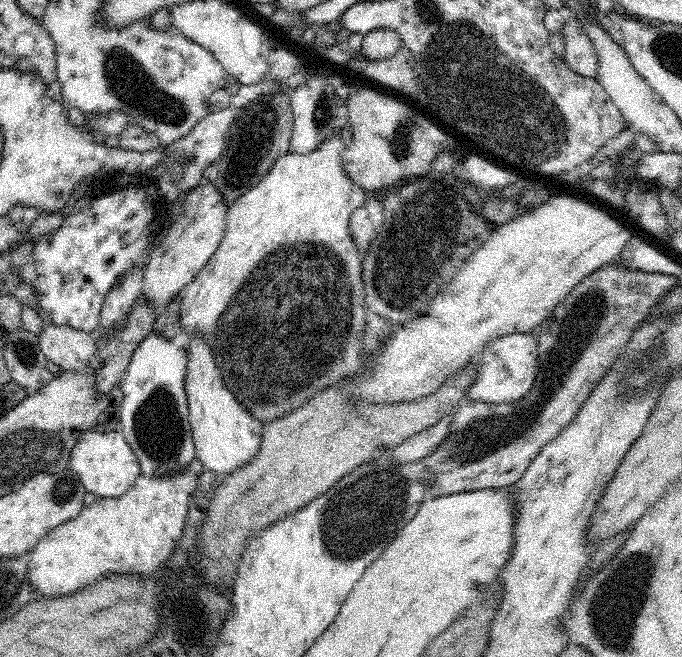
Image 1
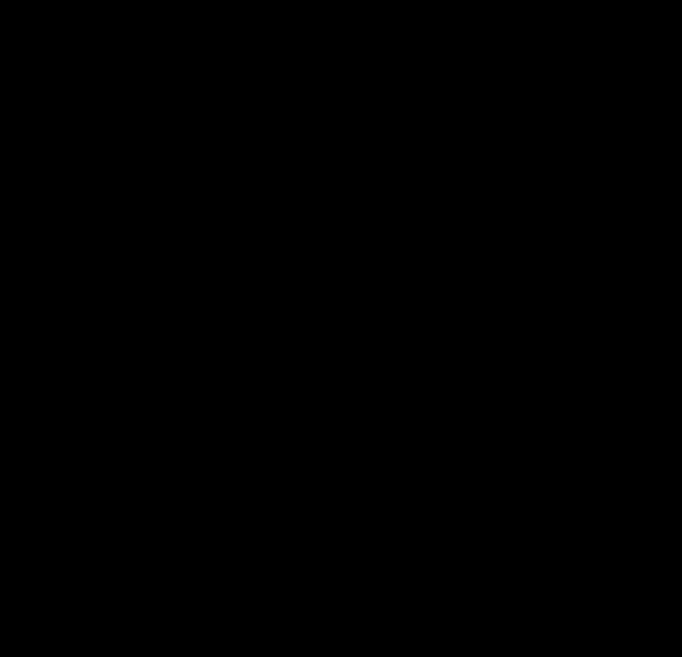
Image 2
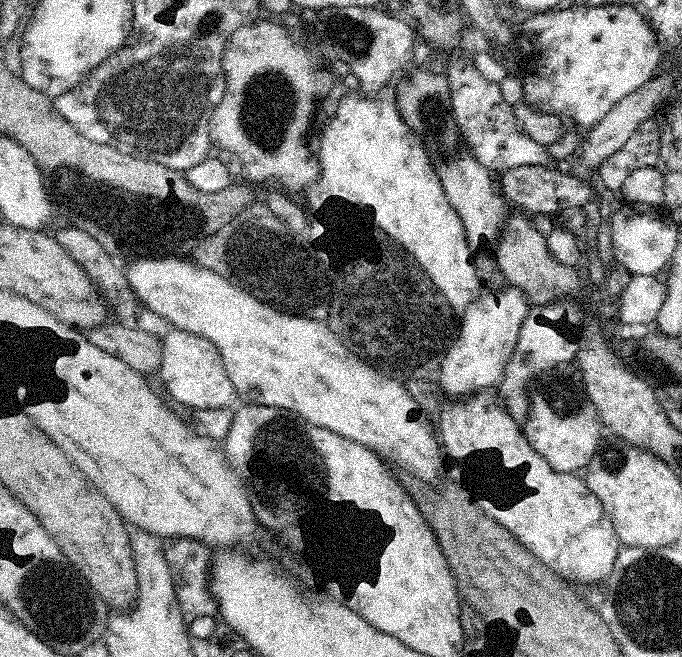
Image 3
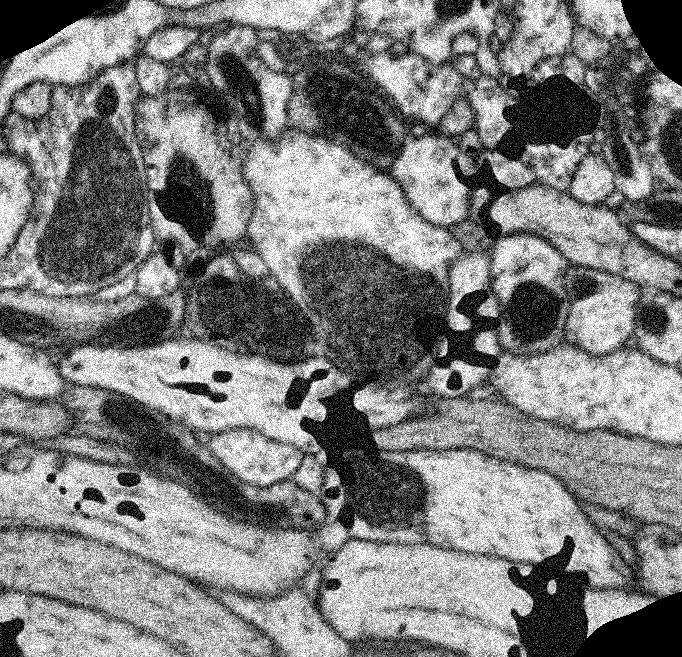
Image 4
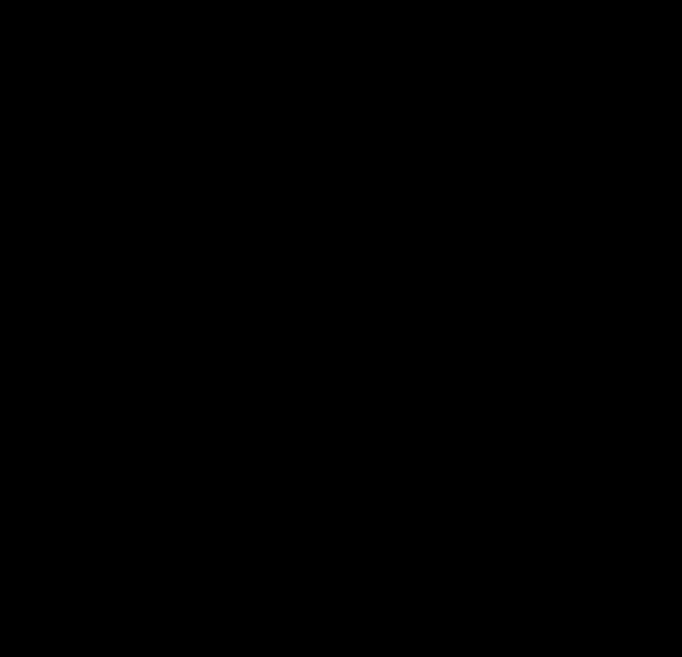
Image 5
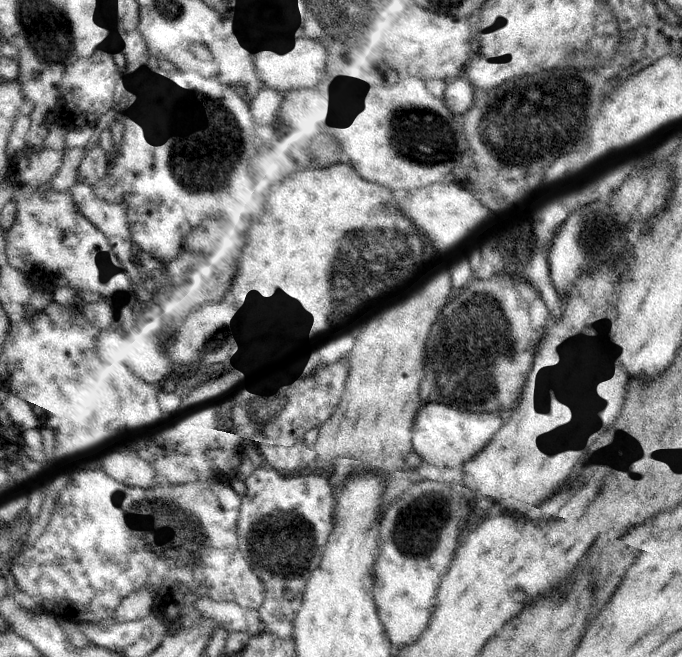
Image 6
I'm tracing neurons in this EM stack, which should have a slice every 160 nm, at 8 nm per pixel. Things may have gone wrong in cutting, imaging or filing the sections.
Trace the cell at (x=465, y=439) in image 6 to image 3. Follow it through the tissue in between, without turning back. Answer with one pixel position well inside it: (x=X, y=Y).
(x=192, y=370)

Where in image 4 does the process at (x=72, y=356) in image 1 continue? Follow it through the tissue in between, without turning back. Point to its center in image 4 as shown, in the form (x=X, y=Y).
(x=594, y=182)

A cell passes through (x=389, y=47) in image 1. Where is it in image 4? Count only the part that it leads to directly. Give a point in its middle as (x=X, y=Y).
(x=153, y=79)

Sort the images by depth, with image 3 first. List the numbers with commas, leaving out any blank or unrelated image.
3, 4, 1, 6

